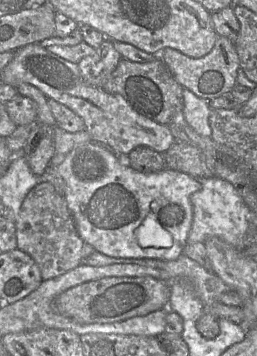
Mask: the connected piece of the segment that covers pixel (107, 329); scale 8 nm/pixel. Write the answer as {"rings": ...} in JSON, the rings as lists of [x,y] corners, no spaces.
{"rings":[[[166,308],[166,309],[160,309],[160,310],[151,312],[151,313],[145,315],[145,316],[132,317],[132,318],[126,319],[124,321],[119,321],[119,322],[114,322],[114,323],[91,323],[91,324],[85,324],[85,330],[87,332],[85,332],[85,333],[78,333],[78,332],[76,332],[76,334],[82,335],[82,334],[86,334],[86,333],[102,333],[102,334],[122,334],[122,335],[139,335],[139,336],[152,336],[152,337],[157,337],[158,335],[160,335],[162,332],[165,331],[166,316],[167,316],[168,312],[169,312],[169,310],[168,310],[168,308]]]}

